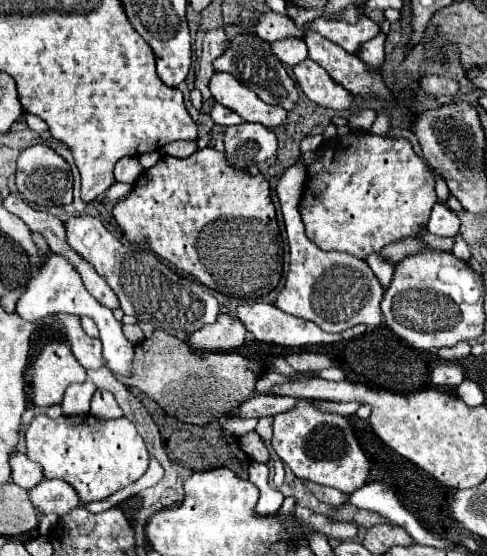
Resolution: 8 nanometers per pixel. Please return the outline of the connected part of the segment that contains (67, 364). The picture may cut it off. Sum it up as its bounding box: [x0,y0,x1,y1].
[33,342,85,408]

